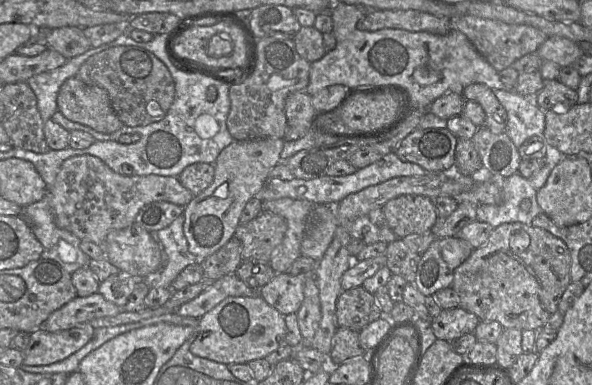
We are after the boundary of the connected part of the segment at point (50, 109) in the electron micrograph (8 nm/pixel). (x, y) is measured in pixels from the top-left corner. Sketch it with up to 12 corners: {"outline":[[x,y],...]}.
{"outline":[[120,35],[49,72],[27,80],[43,122],[58,110],[61,85],[91,56],[115,46],[137,46]]}

